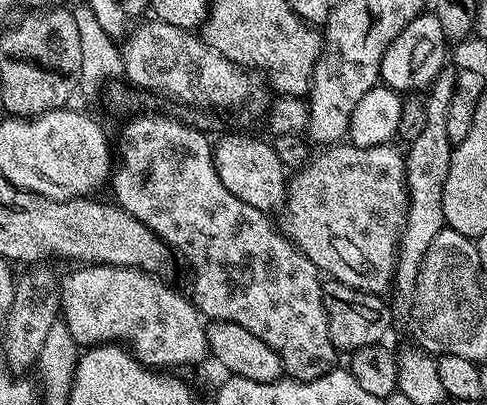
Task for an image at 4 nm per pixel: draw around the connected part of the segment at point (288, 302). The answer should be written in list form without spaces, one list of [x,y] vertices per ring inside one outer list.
[[[149,113],[146,117],[131,118],[121,129],[120,161],[111,174],[111,186],[113,185],[113,193],[117,196],[114,197],[116,204],[120,205],[123,211],[133,215],[135,219],[139,219],[139,223],[143,223],[156,237],[163,239],[180,260],[182,257],[189,264],[189,273],[193,276],[193,282],[190,283],[188,292],[202,318],[209,321],[230,321],[239,323],[239,327],[247,327],[247,331],[251,331],[251,335],[263,339],[263,343],[267,343],[267,347],[271,347],[271,351],[275,351],[275,355],[279,355],[281,368],[286,378],[294,381],[319,379],[324,373],[329,373],[335,368],[338,364],[337,357],[339,357],[339,350],[331,343],[331,331],[327,327],[327,311],[323,311],[323,295],[321,294],[323,281],[319,276],[319,270],[315,267],[315,263],[311,263],[311,259],[307,259],[307,255],[303,255],[303,251],[299,251],[293,246],[292,241],[281,232],[274,222],[273,225],[269,222],[270,218],[266,214],[243,203],[243,199],[235,199],[235,195],[231,195],[231,191],[227,191],[227,187],[223,187],[223,179],[219,179],[219,171],[215,171],[213,145],[205,137],[208,136],[194,125],[186,125],[184,120],[177,118],[176,121],[175,118],[164,117],[161,113]]]

